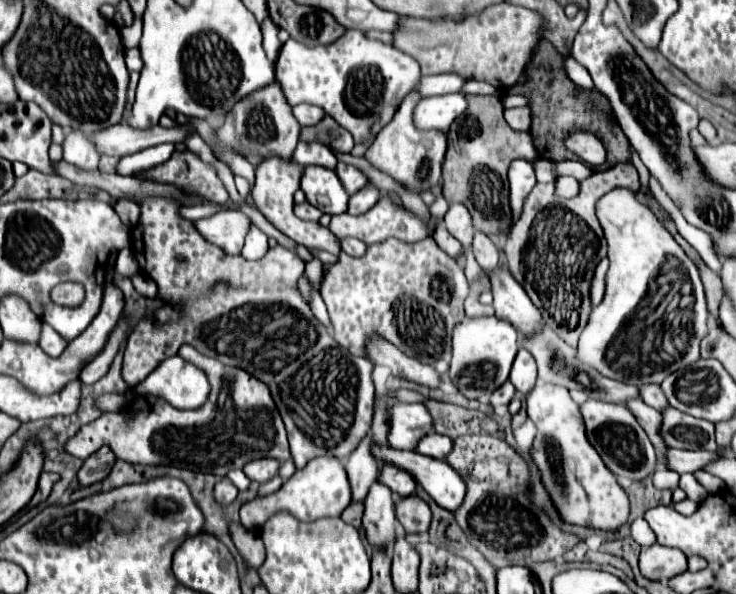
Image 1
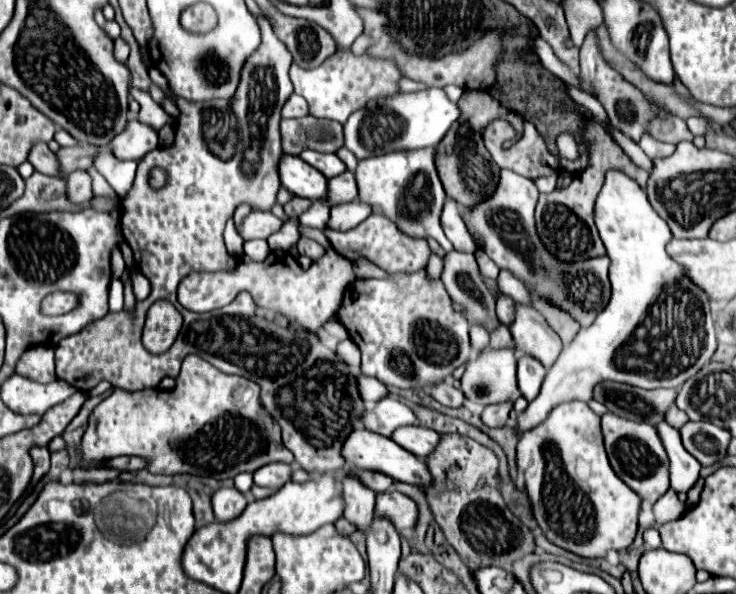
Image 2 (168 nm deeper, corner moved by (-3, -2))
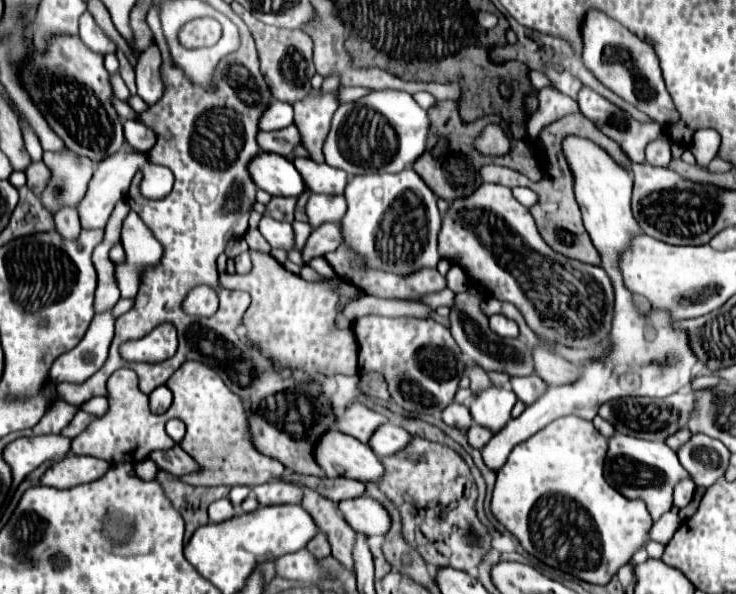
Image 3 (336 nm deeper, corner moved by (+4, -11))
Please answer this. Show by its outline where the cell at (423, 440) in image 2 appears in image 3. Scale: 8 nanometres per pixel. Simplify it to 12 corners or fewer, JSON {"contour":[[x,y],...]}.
{"contour":[[381,424],[369,448],[377,456],[401,450],[411,434],[393,424]]}

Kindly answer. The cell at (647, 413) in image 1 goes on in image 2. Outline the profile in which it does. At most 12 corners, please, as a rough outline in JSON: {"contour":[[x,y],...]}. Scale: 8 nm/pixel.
{"contour":[[656,425],[670,459],[670,485],[686,493],[700,463],[682,447],[678,429]]}

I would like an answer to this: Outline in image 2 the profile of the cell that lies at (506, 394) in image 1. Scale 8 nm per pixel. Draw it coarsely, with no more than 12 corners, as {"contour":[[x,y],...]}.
{"contour":[[514,401],[486,405],[482,421],[502,427],[508,421]]}

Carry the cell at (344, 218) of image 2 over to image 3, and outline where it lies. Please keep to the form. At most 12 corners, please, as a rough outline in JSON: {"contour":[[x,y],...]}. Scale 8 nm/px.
{"contour":[[339,224],[315,228],[301,250],[303,264],[341,244]]}

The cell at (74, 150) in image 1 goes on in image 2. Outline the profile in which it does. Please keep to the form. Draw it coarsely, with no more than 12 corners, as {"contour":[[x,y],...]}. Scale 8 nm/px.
{"contour":[[84,169],[68,175],[68,197],[82,203],[92,197],[92,177]]}

